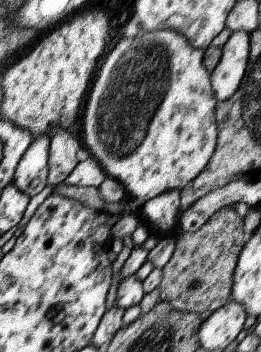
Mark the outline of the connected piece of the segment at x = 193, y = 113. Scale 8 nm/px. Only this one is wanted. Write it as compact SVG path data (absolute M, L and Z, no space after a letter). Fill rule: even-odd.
M162 29L153 31L141 30L134 38L130 37L128 40L122 38L122 40L112 48L112 51L106 54L104 64L100 66L96 78L91 82L92 85L84 102L77 130L82 141L84 141L83 146L90 152L90 156L98 162L102 162L102 164L99 165L108 176L120 180L127 196L147 201L162 194L162 192L168 192L174 189L182 190L188 182L196 178L197 174L200 174L201 170L204 170L209 158L214 154L218 132L215 108L218 100L214 94L211 83L211 72L203 63L204 53L204 49L192 46L192 43L183 34L175 30Z

